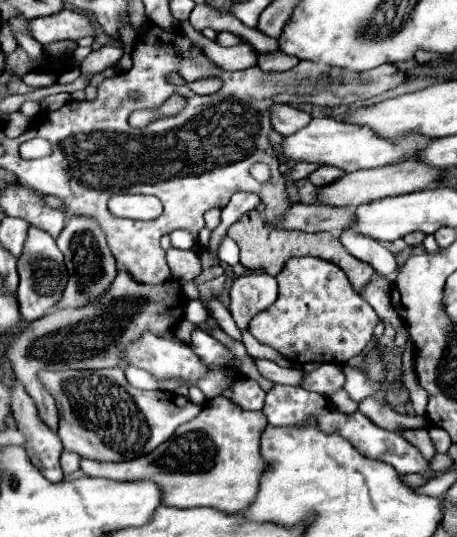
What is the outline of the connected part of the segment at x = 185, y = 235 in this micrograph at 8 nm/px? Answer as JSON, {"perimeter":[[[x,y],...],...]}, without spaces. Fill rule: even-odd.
{"perimeter":[[[174,230],[170,234],[172,246],[176,248],[192,248],[194,246],[194,234],[190,230]]]}

